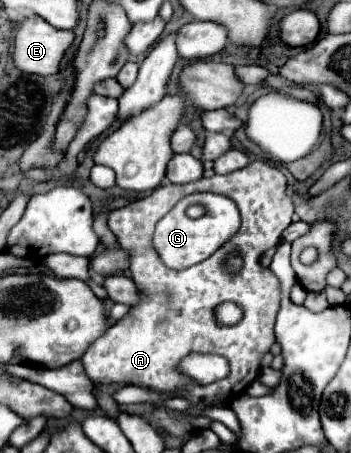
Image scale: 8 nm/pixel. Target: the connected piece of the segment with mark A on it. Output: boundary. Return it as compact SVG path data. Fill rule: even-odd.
M252 161L248 167L230 175L214 175L188 185L158 187L146 197L134 201L134 205L112 211L108 215L108 227L122 247L132 251L132 279L144 297L124 319L110 325L108 331L84 353L82 365L90 381L98 385L118 383L150 387L172 397L188 399L190 409L182 415L192 419L200 417L206 407L228 407L228 401L246 391L246 387L258 377L260 359L276 343L274 321L280 309L280 285L278 277L274 277L268 267L260 265L260 257L266 249L280 243L282 231L292 223L292 215L294 205L286 195L286 175L266 161ZM198 189L226 195L238 203L242 227L234 239L225 243L210 259L184 271L172 271L154 253L150 239L156 223L182 197L196 193ZM230 253L240 253L240 273L218 271ZM224 301L234 301L244 309L244 319L234 327L218 327L212 317L212 309ZM190 353L216 353L226 357L229 375L206 387L200 387L189 377L180 377L176 365Z

